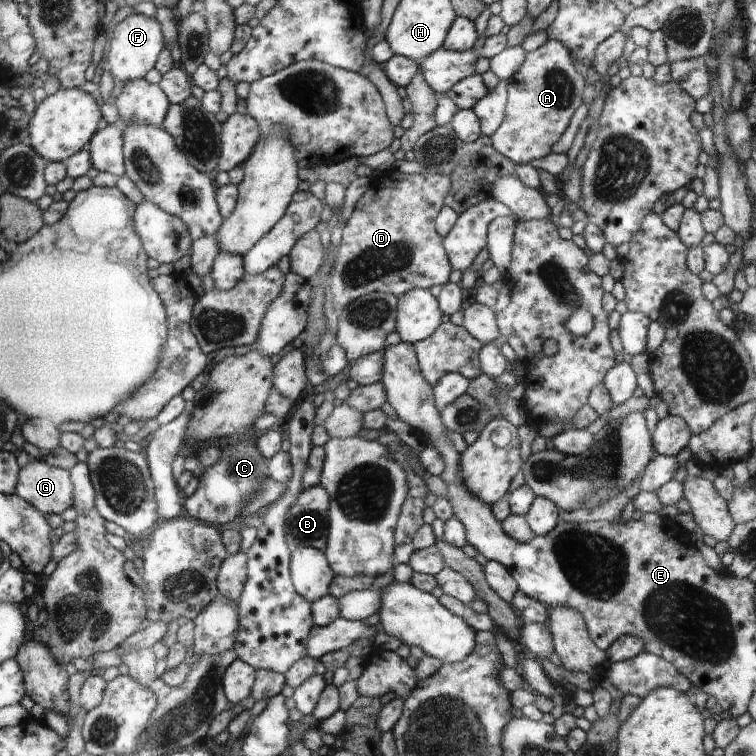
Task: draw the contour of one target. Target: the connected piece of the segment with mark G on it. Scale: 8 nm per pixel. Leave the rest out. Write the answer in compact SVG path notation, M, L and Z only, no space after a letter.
M33 459L23 468L17 495L44 514L61 515L75 506L71 472L40 459Z

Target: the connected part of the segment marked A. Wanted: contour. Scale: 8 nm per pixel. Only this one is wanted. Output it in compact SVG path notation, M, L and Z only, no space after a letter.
M549 40L539 44L532 50L527 50L522 66L507 80L507 103L505 106L504 122L490 137L493 146L502 156L509 158L515 165L518 162L532 162L538 158L544 158L550 154L550 148L560 140L562 132L566 130L572 112L582 102L582 90L584 90L584 78L576 72L574 60L566 46L558 40Z

